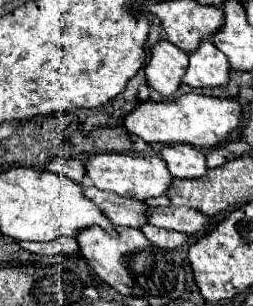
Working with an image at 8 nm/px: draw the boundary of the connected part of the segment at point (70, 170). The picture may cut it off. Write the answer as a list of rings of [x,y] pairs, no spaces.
[[[55,158],[47,168],[53,170],[53,172],[59,172],[59,174],[65,176],[65,178],[75,180],[75,182],[87,180],[85,164],[83,164],[81,160],[61,160],[61,158]]]

